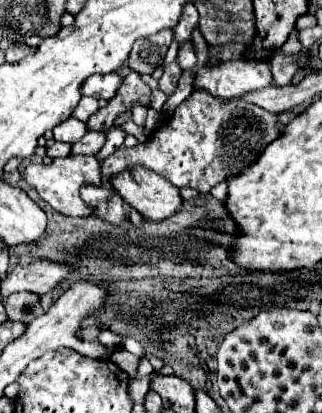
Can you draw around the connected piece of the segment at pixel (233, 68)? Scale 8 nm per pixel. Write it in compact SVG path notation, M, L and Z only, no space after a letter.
M181 46L181 52L177 54L177 60L181 62L181 68L183 70L189 70L189 72L195 74L193 90L205 90L207 94L217 96L217 98L237 98L237 96L241 96L241 94L245 94L249 90L259 90L259 88L265 88L265 86L271 86L273 84L269 64L265 64L265 62L229 60L229 62L215 64L213 68L209 68L209 66L197 68L197 56L193 54L191 46Z

